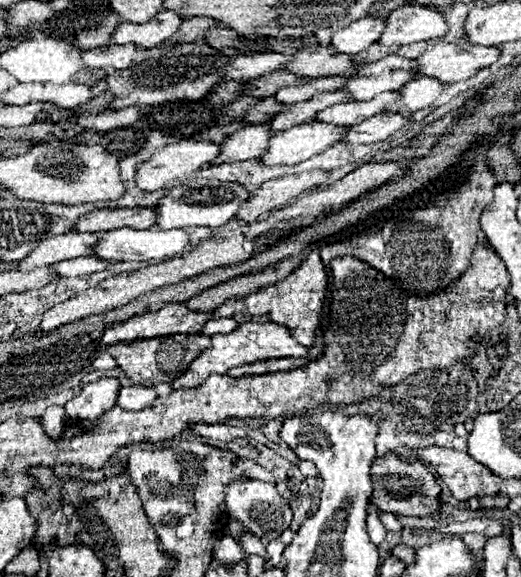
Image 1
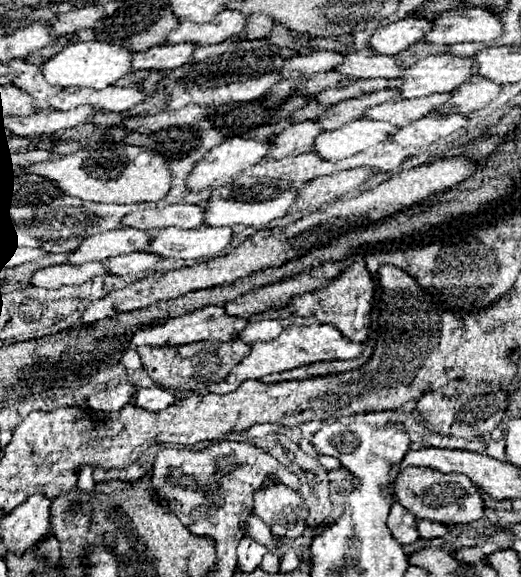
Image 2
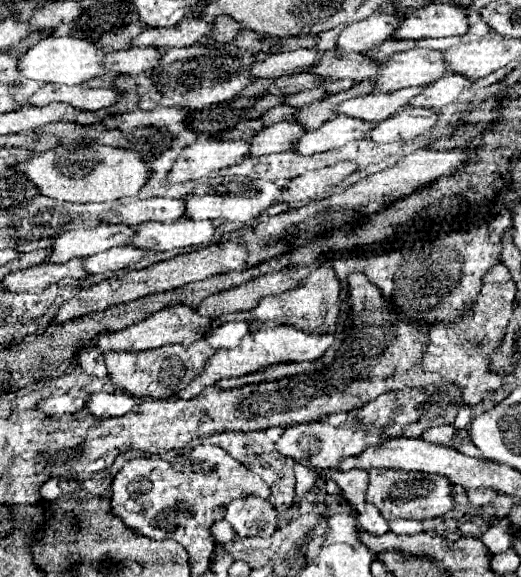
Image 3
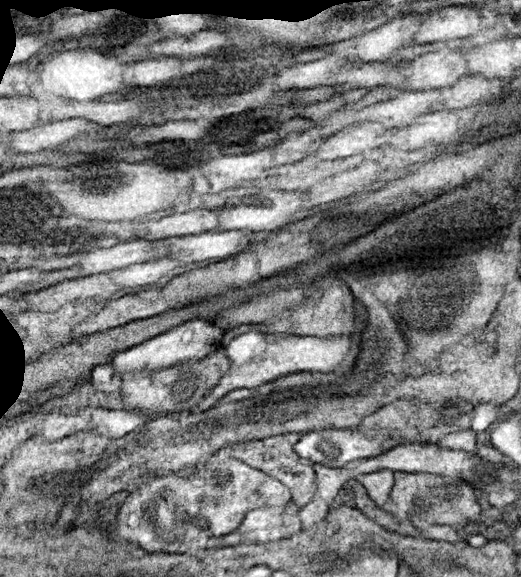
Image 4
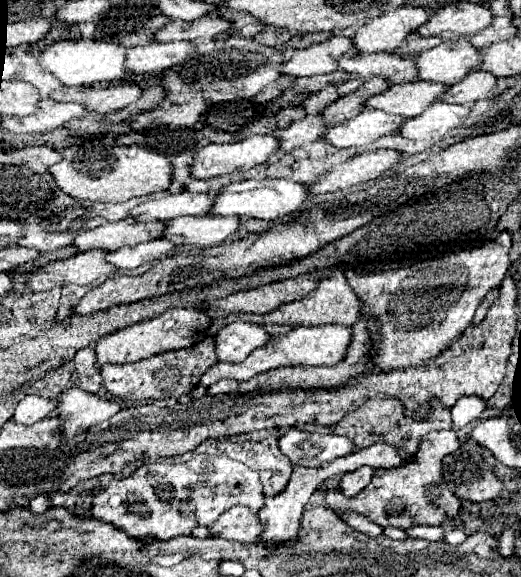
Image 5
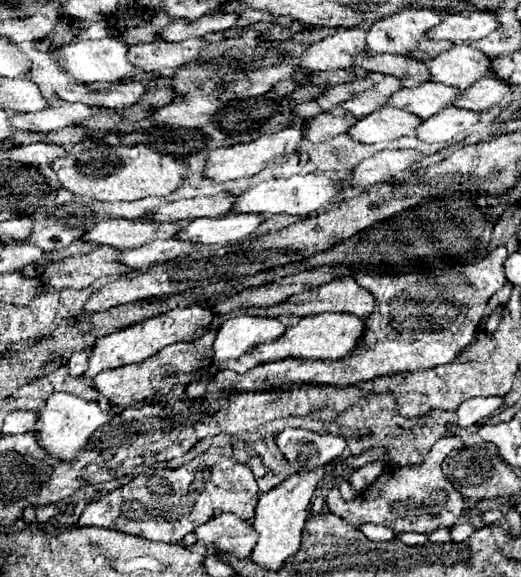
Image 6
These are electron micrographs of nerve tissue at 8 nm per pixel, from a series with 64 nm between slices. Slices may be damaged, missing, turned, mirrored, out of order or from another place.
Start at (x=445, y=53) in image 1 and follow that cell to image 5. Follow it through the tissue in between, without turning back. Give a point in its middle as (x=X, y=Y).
(x=514, y=56)

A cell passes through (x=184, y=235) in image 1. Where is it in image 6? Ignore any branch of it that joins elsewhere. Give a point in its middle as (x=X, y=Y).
(x=230, y=229)

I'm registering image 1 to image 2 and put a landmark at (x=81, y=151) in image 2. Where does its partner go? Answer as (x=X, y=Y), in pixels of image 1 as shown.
(x=46, y=149)

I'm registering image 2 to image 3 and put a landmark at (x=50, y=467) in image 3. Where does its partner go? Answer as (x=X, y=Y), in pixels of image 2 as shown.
(x=83, y=462)

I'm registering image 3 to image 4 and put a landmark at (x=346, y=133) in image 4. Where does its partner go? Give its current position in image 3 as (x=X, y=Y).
(x=339, y=123)

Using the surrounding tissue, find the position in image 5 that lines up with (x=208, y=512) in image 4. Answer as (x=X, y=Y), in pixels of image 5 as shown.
(x=194, y=501)

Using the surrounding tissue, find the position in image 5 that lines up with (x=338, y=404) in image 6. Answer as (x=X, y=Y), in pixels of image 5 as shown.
(x=341, y=410)

